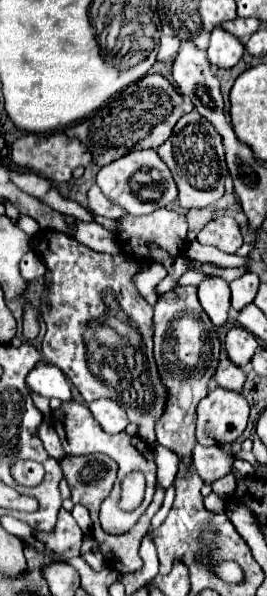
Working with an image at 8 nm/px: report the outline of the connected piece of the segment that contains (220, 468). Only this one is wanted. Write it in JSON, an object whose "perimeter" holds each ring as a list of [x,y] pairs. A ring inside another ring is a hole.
{"perimeter":[[[198,443],[194,445],[192,459],[194,459],[194,467],[200,473],[204,485],[212,485],[216,479],[222,479],[224,475],[230,473],[234,457],[230,455],[224,457],[224,453],[226,451],[222,451],[220,447],[202,447]]]}

